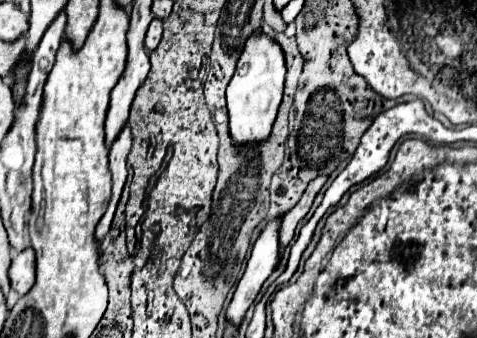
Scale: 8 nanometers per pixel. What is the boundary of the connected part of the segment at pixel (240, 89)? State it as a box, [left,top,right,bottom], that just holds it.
[226,30,286,146]

